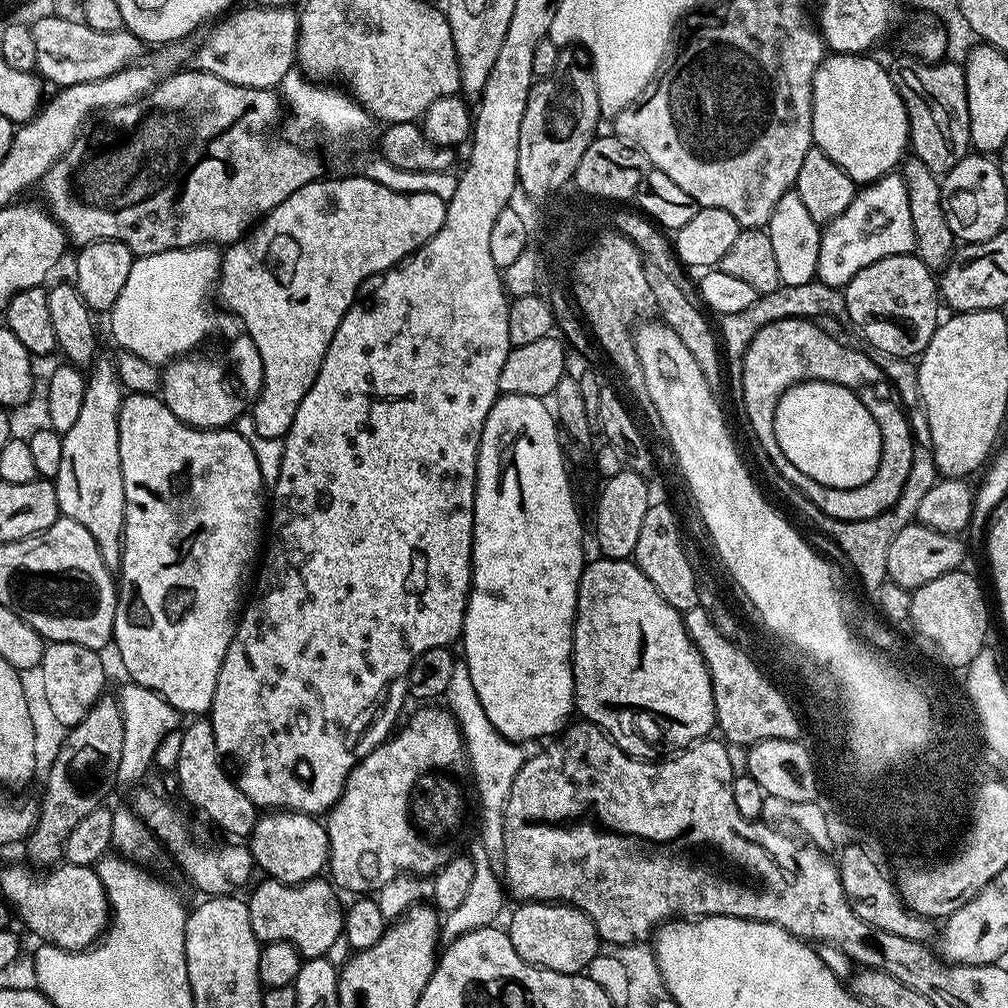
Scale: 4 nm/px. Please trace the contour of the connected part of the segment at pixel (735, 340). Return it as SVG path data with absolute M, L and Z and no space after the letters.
M815 279L806 282L806 286L786 286L781 284L779 288L773 292L760 294L757 300L747 306L746 310L737 313L726 313L719 317L718 323L718 340L722 345L722 356L726 361L726 384L728 380L728 392L733 396L736 402L742 401L742 360L744 359L744 351L750 346L750 342L754 338L754 334L758 334L758 330L762 330L762 326L766 326L770 322L778 322L779 320L812 320L820 318L816 316L829 316L832 320L844 320L846 313L844 310L844 293L841 289L831 288L822 283L821 280Z

